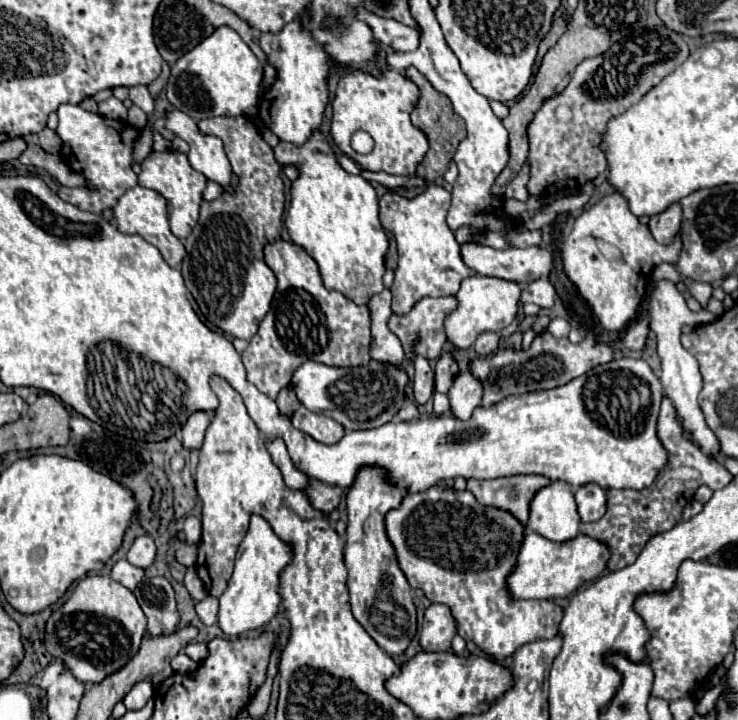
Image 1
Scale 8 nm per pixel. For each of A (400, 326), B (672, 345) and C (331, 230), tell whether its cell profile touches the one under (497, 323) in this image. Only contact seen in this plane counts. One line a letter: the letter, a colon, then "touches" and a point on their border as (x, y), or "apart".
A: touches (448, 315)
B: apart
C: apart

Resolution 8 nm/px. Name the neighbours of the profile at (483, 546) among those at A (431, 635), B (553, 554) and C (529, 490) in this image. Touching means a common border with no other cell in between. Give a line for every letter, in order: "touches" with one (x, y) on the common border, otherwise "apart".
A: touches (454, 620)
B: touches (512, 572)
C: touches (495, 506)

